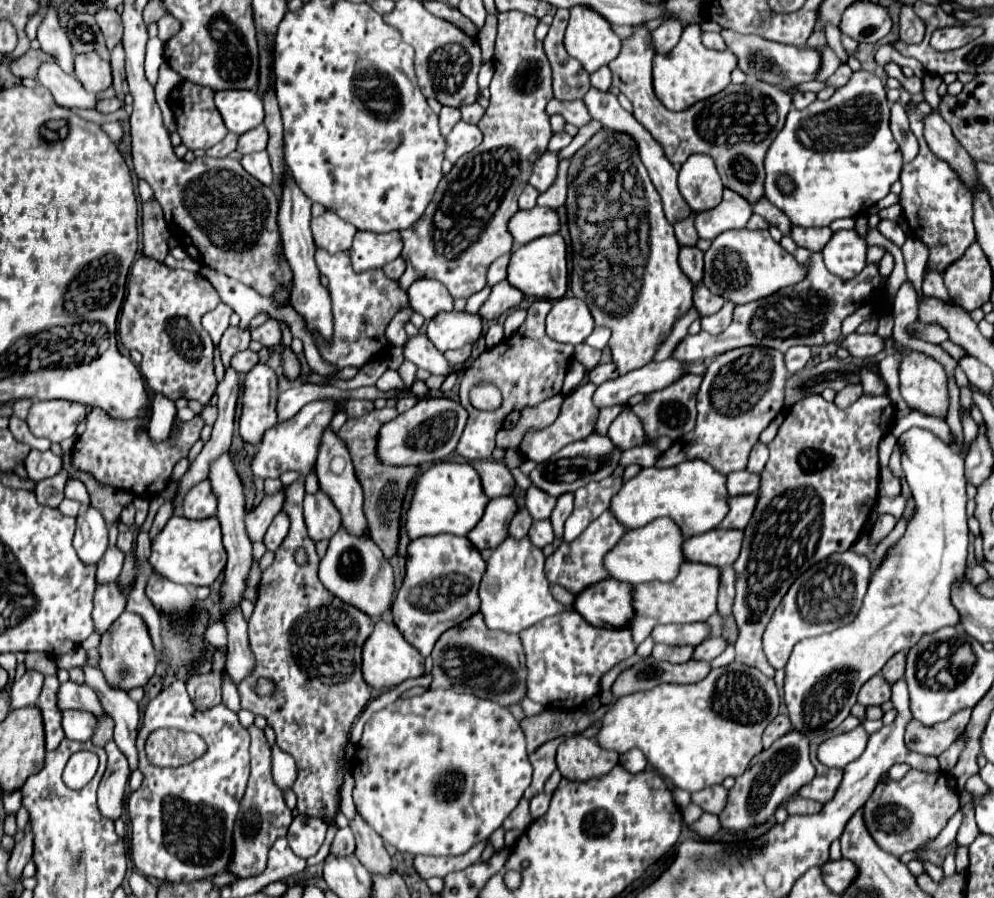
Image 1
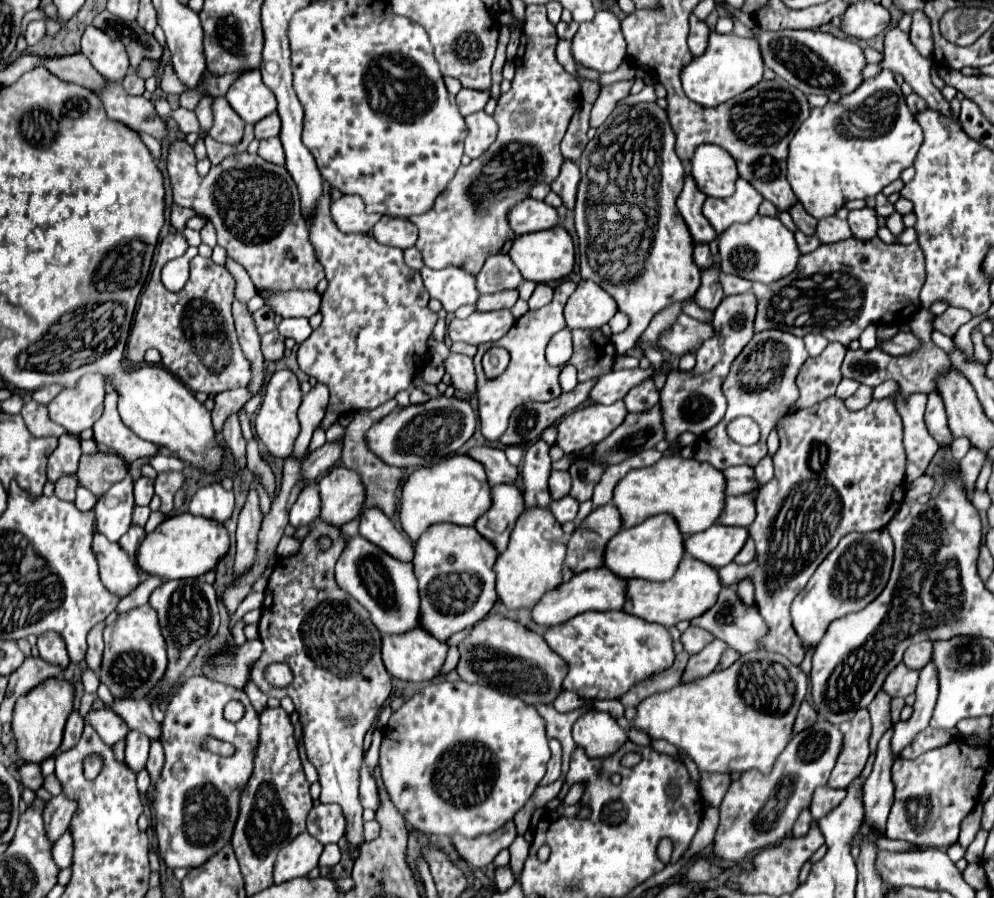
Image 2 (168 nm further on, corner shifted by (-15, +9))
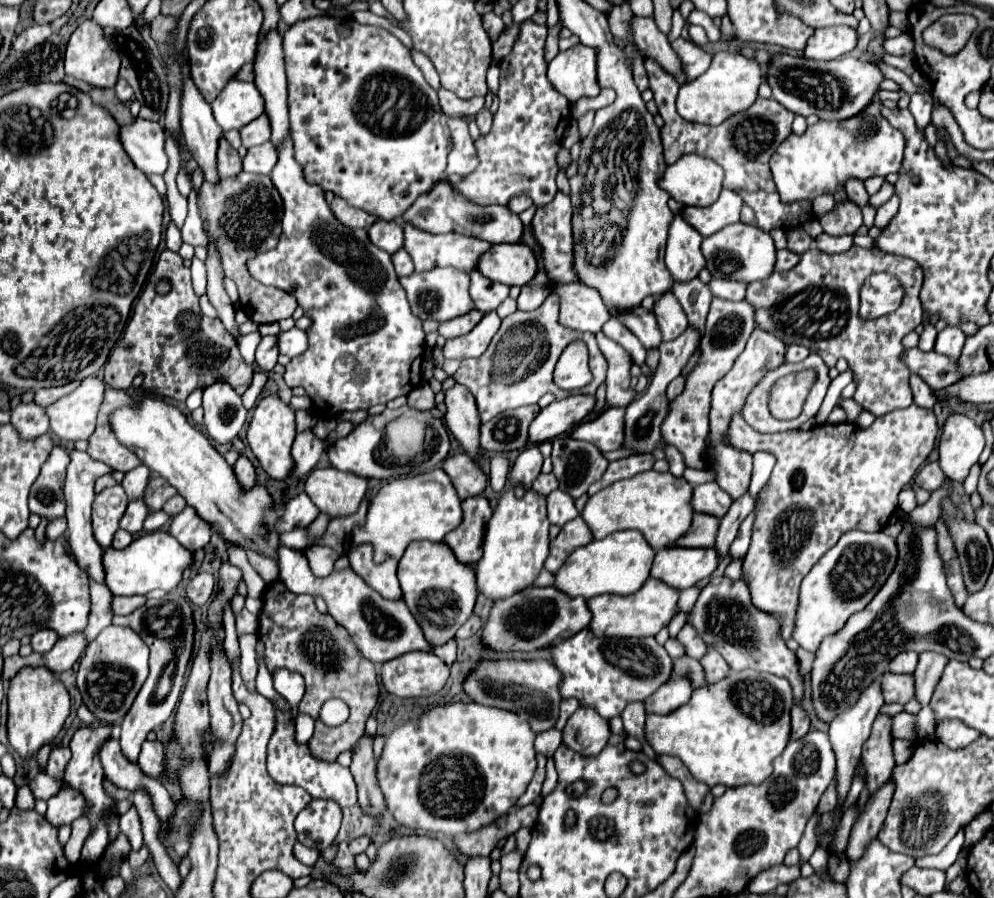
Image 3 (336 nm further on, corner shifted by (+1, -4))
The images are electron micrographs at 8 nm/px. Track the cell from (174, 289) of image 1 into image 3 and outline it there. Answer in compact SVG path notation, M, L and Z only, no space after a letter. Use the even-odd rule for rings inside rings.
M170 249L160 253L136 299L132 317L104 365L104 383L114 389L128 389L138 373L144 373L142 389L146 393L180 403L194 389L206 389L212 381L228 381L228 385L242 395L252 381L254 371L242 361L236 341L218 319L210 319L200 311L190 269L184 267L182 257ZM160 277L172 281L172 291L168 295L156 295L154 291L154 283Z

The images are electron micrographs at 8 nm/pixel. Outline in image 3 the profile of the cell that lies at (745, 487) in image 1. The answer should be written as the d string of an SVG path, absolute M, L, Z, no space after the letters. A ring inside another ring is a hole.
M714 481L694 487L694 497L692 497L694 511L708 513L708 515L714 515L720 519L728 511L730 503L732 503L732 499L728 497L728 493L724 493L724 489L720 489L720 485Z

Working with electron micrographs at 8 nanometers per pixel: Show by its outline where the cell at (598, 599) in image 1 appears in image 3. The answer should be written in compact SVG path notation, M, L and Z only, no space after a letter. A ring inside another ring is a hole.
M528 587L508 599L494 603L482 641L498 651L534 651L564 637L576 635L580 629L588 627L590 621L592 615L588 613L586 599L564 595L556 587Z

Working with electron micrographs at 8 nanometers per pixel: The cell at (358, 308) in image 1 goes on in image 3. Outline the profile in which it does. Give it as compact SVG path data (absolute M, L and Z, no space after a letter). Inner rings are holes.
M290 137L278 147L278 163L272 169L272 183L284 199L284 219L282 235L276 249L260 253L248 261L252 277L264 285L280 287L292 291L298 299L298 305L304 309L304 315L310 317L312 325L308 327L308 349L294 357L284 371L284 381L288 387L302 387L312 399L312 411L320 417L334 417L342 411L368 409L378 403L388 403L398 395L408 395L416 385L420 385L422 373L422 353L424 353L424 329L422 321L412 315L406 293L398 283L390 255L374 247L368 241L364 229L350 231L342 227L332 215L324 191L318 185L310 185L304 179L300 165L294 159Z

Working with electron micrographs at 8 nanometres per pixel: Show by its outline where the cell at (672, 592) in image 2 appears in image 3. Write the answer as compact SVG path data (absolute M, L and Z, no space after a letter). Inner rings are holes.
M650 577L644 587L634 595L600 595L588 599L588 607L592 611L590 629L596 637L650 637L656 635L662 627L666 627L678 615L678 597L676 589L664 585Z

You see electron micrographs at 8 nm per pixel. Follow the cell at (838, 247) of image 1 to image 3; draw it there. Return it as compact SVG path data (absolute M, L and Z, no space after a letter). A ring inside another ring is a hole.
M844 201L834 211L820 217L820 225L830 235L854 235L862 225L862 213L854 203Z

